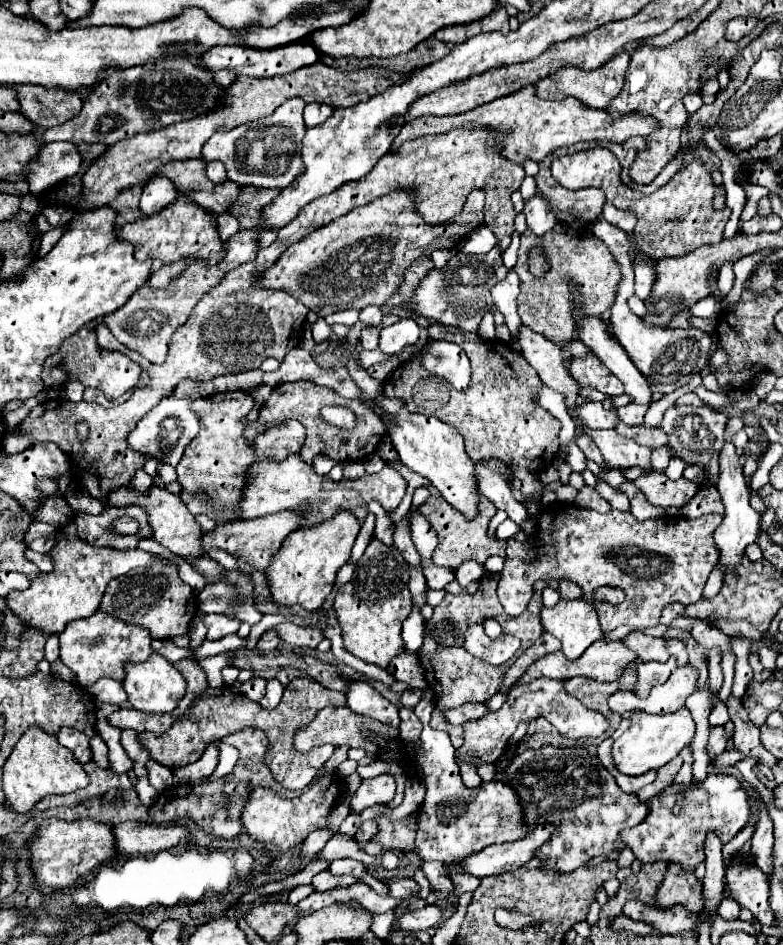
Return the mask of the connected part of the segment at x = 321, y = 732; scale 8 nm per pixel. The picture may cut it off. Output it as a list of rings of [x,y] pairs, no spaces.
[[[325,707],[321,711],[317,711],[315,719],[305,725],[305,727],[299,727],[293,735],[293,743],[295,743],[295,749],[299,751],[309,751],[317,745],[323,745],[323,743],[331,743],[335,747],[341,747],[341,745],[347,745],[347,747],[361,747],[367,757],[371,757],[373,761],[379,759],[381,755],[381,749],[379,749],[379,743],[369,743],[365,739],[365,733],[371,733],[375,737],[389,737],[389,739],[397,739],[399,737],[399,729],[397,727],[391,727],[391,725],[385,725],[377,719],[371,719],[371,717],[363,717],[363,715],[357,715],[353,713],[349,707]]]

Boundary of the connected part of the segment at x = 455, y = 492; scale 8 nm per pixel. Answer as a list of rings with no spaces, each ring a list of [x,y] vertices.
[[[381,395],[373,403],[373,413],[379,419],[387,419],[387,435],[393,443],[393,447],[399,453],[399,459],[405,467],[409,467],[415,473],[421,473],[427,477],[443,495],[445,501],[449,501],[455,509],[465,513],[467,517],[473,517],[477,513],[477,501],[479,493],[473,481],[473,461],[463,449],[463,437],[451,429],[451,425],[445,425],[443,421],[435,419],[433,415],[421,415],[411,413],[403,401],[387,399]]]

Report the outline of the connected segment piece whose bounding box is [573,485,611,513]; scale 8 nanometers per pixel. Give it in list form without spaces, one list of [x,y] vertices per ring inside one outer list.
[[[585,485],[585,487],[579,489],[579,493],[577,493],[577,497],[575,497],[573,503],[579,505],[579,507],[595,509],[595,511],[599,511],[599,513],[607,513],[607,511],[611,509],[609,501],[603,499],[603,497],[601,497],[593,487],[589,487],[589,485]]]

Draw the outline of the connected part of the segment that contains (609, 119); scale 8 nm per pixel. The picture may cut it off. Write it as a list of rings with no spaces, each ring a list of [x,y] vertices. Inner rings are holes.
[[[523,87],[507,97],[499,97],[491,103],[485,103],[481,107],[475,107],[471,111],[465,111],[461,115],[453,115],[453,117],[423,117],[419,121],[411,121],[411,125],[405,125],[399,135],[395,137],[391,151],[399,149],[399,143],[409,141],[409,139],[417,139],[423,135],[439,135],[439,133],[447,133],[453,127],[481,127],[481,125],[489,125],[493,129],[499,129],[499,139],[503,143],[503,155],[517,163],[523,165],[527,159],[531,161],[543,161],[551,151],[555,151],[557,147],[569,147],[575,145],[579,141],[611,141],[611,143],[625,143],[629,137],[635,135],[643,135],[647,137],[649,133],[653,133],[659,127],[659,121],[655,117],[649,117],[645,113],[627,113],[621,117],[613,117],[609,115],[605,109],[595,109],[595,107],[587,107],[583,105],[579,99],[575,97],[565,97],[561,101],[545,101],[539,99],[535,93],[535,87]]]

